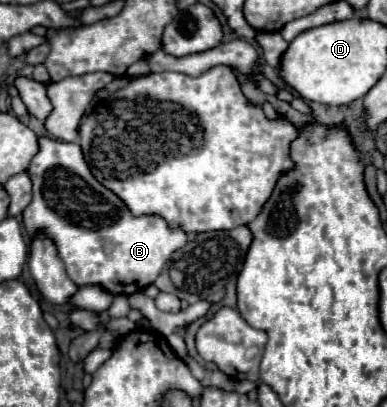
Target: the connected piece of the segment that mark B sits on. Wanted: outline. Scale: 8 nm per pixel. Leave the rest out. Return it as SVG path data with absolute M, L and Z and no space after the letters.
M39 137L39 153L31 159L27 173L33 183L33 201L23 211L23 225L29 235L47 231L75 285L97 283L113 295L133 295L151 285L171 253L187 243L187 235L181 229L169 229L159 215L135 219L127 205L91 175L77 143Z

